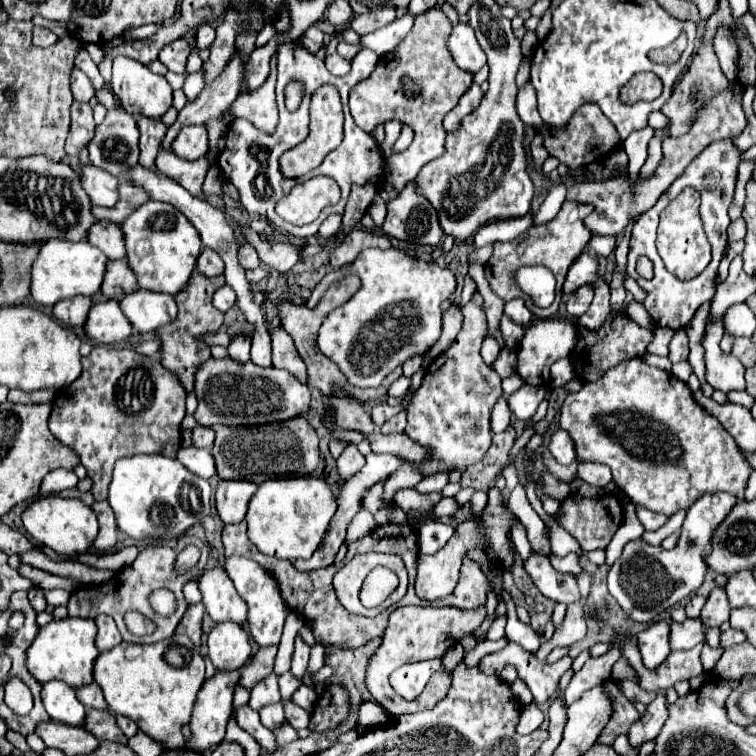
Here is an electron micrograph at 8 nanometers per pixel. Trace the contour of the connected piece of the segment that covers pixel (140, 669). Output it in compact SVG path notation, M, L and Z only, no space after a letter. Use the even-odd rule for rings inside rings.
M174 635L174 637L158 641L154 645L142 645L142 655L132 659L132 661L128 661L124 657L126 647L128 647L128 643L120 643L116 649L110 649L108 653L102 653L96 659L96 665L94 665L94 679L102 687L110 711L116 713L116 715L124 715L124 717L132 719L138 725L138 729L144 731L150 739L158 741L164 751L168 751L168 749L170 751L172 749L174 751L176 749L184 749L186 747L186 739L182 735L182 727L190 723L196 695L198 695L198 691L200 691L200 687L204 683L204 659L200 655L200 649L194 647L188 637ZM168 653L180 655L180 665L172 665L166 659Z

